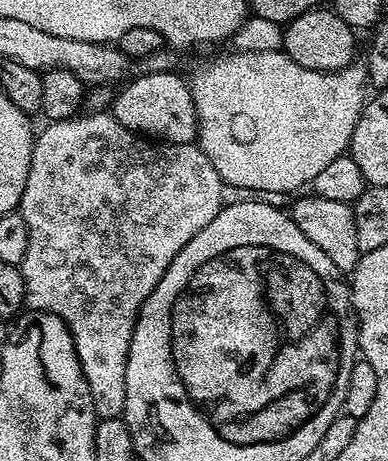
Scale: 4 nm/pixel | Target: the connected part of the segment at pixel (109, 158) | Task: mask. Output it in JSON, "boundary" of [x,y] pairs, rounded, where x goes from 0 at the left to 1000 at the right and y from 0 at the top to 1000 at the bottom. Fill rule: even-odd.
{"boundary":[[[209,243],[186,256],[165,256],[149,265],[126,265],[116,275],[103,275],[101,289],[85,302],[85,336],[80,338],[80,364],[70,373],[70,399],[59,408],[59,425],[49,462],[59,477],[70,477],[70,555],[59,555],[49,579],[64,618],[64,657],[77,675],[108,672],[152,685],[173,703],[173,711],[188,731],[198,779],[209,792],[214,816],[224,824],[224,842],[235,850],[240,889],[263,907],[307,907],[320,900],[327,876],[327,772],[338,755],[338,729],[353,701],[353,681],[366,659],[389,642],[399,616],[430,590],[441,564],[461,555],[461,547],[554,469],[564,469],[575,445],[575,408],[580,397],[570,393],[564,373],[554,373],[554,356],[534,347],[534,338],[518,328],[515,315],[441,317],[402,304],[387,304],[340,282],[317,278],[307,260],[291,256],[281,243]]]}

